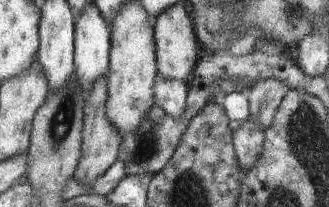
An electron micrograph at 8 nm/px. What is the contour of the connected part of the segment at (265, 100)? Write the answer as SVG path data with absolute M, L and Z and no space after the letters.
M273 77L257 81L247 94L250 104L249 119L257 121L265 130L271 124L288 90L286 82Z

